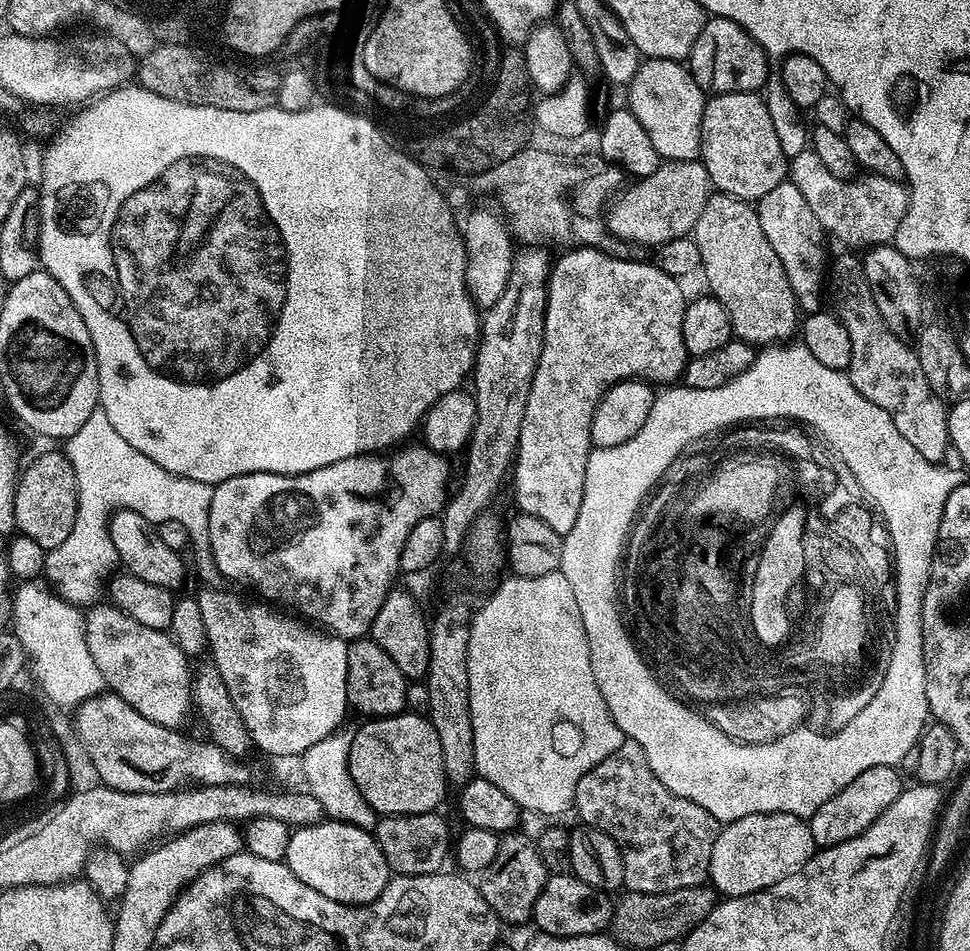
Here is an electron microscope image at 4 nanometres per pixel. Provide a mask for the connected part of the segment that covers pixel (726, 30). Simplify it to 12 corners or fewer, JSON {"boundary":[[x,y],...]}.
{"boundary":[[725,16],[686,64],[705,93],[760,92],[767,52]]}

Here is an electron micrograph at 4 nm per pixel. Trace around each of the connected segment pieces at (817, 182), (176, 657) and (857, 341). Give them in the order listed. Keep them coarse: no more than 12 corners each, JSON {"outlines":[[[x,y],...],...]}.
{"outlines":[[[811,150],[790,181],[852,250],[895,241],[900,180],[835,177]],[[100,602],[84,617],[105,685],[142,718],[183,729],[189,657]],[[859,255],[826,272],[854,390],[940,464],[948,408],[886,326]]]}

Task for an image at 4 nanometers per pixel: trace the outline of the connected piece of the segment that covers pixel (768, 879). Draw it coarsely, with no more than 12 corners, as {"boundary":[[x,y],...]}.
{"boundary":[[746,814],[721,827],[708,880],[724,898],[802,870],[805,817]]}

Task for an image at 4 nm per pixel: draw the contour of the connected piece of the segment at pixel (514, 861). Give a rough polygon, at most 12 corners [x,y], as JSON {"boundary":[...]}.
{"boundary":[[531,835],[500,836],[478,880],[505,925],[527,925],[550,875]]}

